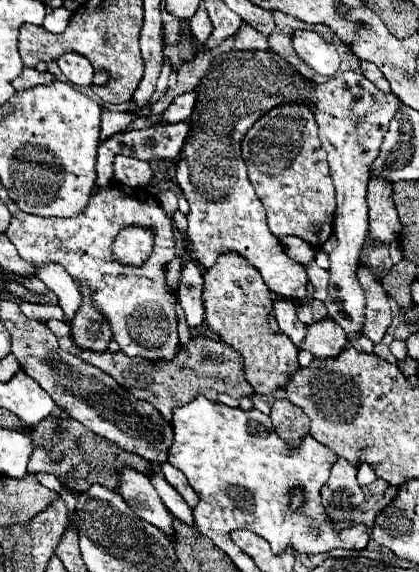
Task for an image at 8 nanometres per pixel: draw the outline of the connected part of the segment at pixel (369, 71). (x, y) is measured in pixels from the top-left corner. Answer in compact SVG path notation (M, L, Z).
M359 61L361 63L361 73L371 81L375 83L375 86L385 93L391 92L391 87L383 73L373 63L367 63L367 61Z

